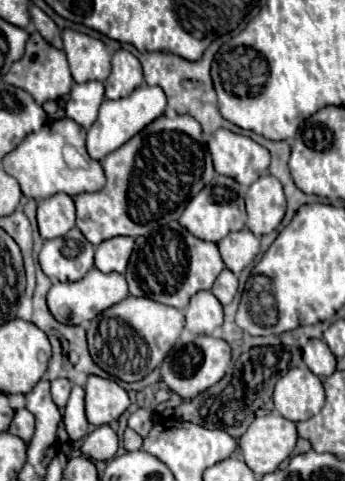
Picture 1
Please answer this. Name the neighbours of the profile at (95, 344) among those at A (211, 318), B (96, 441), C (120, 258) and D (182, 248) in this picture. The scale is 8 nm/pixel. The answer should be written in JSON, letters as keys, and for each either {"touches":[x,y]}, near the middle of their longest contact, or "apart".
{"A":{"touches":[184,320]},"B":"apart","C":"apart","D":{"touches":[156,301]}}

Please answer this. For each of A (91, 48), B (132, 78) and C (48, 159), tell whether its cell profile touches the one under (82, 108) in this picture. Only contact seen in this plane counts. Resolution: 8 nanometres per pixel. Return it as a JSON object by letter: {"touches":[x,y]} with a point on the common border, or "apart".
{"A":{"touches":[90,80]},"B":{"touches":[104,90]},"C":{"touches":[76,123]}}

